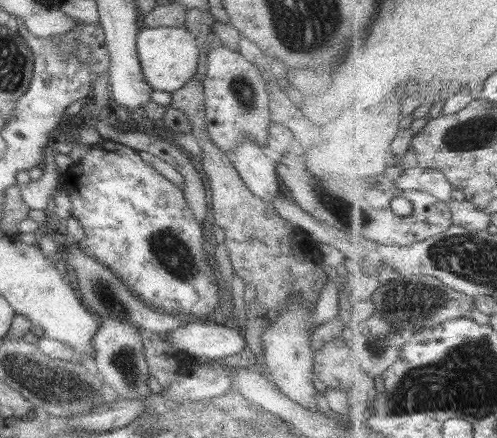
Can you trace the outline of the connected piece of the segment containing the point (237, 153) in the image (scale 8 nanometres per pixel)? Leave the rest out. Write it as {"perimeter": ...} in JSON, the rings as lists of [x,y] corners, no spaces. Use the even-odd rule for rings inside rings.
{"perimeter":[[[244,138],[231,153],[235,156],[232,165],[236,174],[253,196],[267,202],[279,196],[279,179],[275,172],[277,161],[269,159],[260,146],[248,138]]]}

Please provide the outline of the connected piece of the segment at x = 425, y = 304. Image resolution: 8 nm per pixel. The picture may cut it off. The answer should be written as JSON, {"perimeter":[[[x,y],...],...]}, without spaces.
{"perimeter":[[[381,275],[366,284],[365,290],[375,304],[371,313],[391,322],[395,332],[407,337],[421,330],[437,328],[455,318],[470,317],[471,310],[476,308],[475,297],[449,288],[434,276],[411,275],[390,279]]]}

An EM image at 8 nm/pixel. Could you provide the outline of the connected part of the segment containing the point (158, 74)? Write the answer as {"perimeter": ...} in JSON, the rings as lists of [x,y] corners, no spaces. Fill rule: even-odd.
{"perimeter":[[[142,26],[137,33],[135,42],[142,75],[153,90],[175,92],[185,86],[196,73],[199,40],[185,27],[156,26],[155,28],[147,28]]]}

